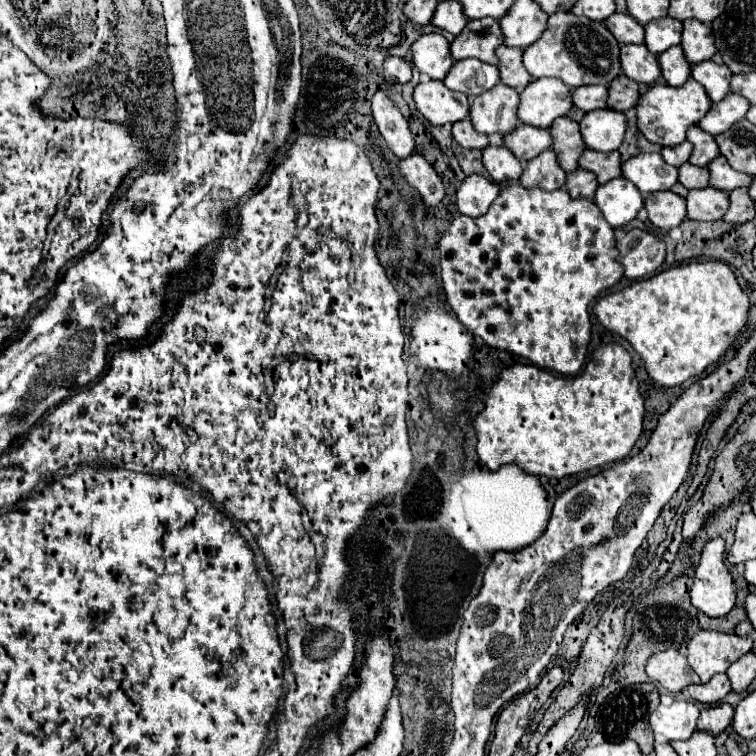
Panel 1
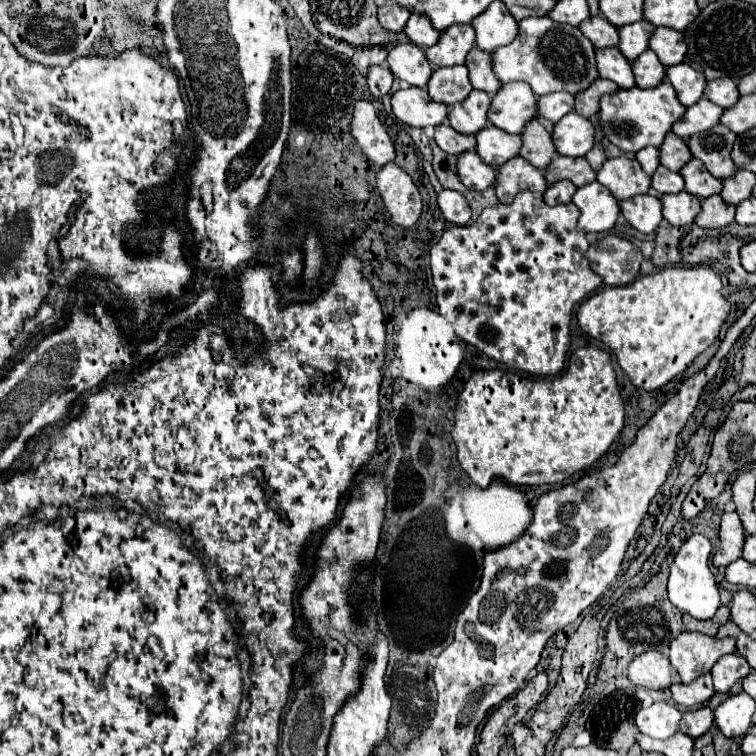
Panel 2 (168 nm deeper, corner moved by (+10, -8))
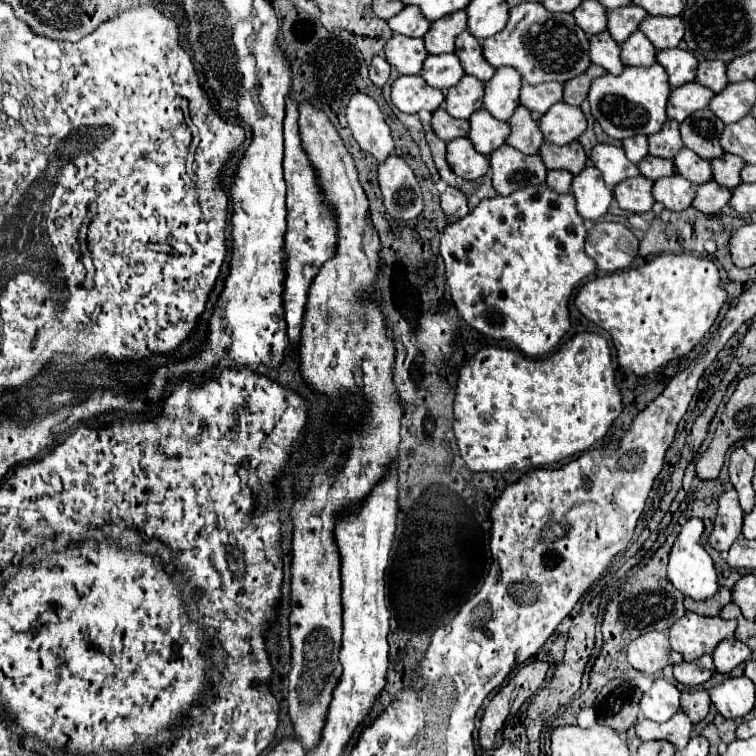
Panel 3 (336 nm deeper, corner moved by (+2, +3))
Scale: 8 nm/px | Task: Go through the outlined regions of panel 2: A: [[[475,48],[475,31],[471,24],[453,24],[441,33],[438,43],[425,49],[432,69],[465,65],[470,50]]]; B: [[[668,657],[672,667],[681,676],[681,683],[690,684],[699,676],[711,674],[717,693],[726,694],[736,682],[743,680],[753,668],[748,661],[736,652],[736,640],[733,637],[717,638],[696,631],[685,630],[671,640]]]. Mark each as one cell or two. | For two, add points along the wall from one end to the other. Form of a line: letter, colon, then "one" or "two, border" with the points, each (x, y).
A: one
B: two, border (735, 652), (724, 655), (709, 672)

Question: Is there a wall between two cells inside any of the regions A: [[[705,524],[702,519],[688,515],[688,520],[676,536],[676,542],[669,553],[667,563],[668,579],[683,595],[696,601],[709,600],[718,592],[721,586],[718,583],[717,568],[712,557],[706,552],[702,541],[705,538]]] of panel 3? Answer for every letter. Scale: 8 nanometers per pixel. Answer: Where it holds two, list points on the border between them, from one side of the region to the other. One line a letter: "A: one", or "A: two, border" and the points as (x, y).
A: one

